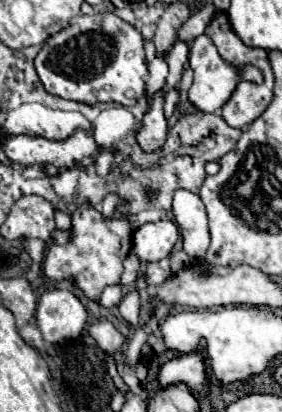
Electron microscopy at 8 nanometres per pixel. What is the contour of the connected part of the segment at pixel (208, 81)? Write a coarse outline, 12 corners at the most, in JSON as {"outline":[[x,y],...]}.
{"outline":[[205,34],[191,42],[195,110],[217,112],[239,72]]}

